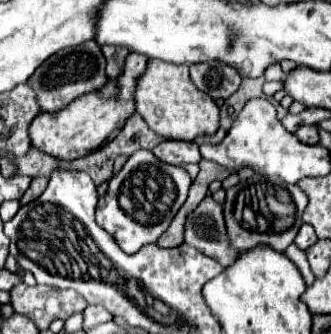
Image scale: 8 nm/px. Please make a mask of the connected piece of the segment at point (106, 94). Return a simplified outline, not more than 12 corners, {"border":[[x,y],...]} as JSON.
{"border":[[147,57],[57,113],[39,113],[31,145],[59,161],[89,155],[135,113]]}

